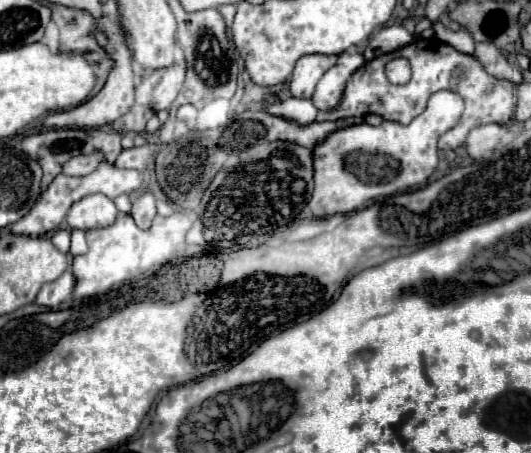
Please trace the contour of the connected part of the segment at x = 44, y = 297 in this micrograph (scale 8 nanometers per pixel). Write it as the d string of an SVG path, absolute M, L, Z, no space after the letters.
M67 270L61 278L57 278L55 282L49 282L47 286L41 288L41 292L37 294L37 302L57 310L59 304L65 302L73 294L73 288L75 288L75 276L71 274L71 270Z

